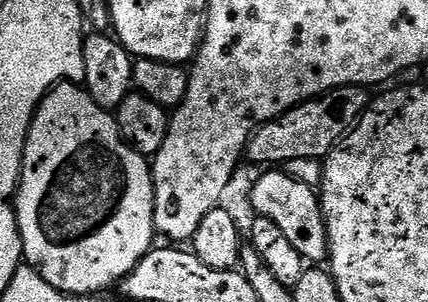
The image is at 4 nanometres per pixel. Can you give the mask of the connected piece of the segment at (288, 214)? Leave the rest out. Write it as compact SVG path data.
M282 169L263 170L252 189L250 205L258 217L272 221L279 227L280 233L284 233L284 237L296 245L303 260L327 258L326 218L322 215L319 192L311 184L294 180Z

